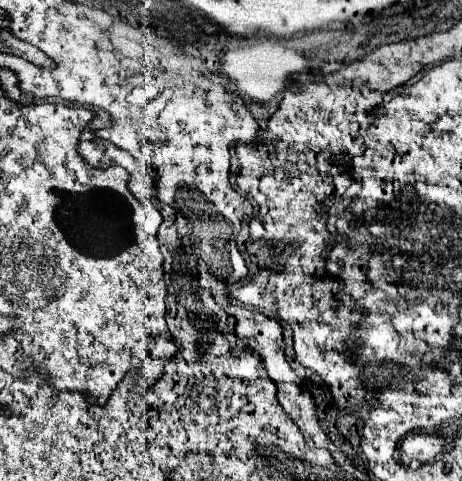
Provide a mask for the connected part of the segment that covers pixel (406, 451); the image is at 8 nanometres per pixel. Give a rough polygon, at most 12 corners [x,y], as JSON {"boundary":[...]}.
{"boundary":[[413,434],[399,446],[399,460],[430,463],[445,434]]}

